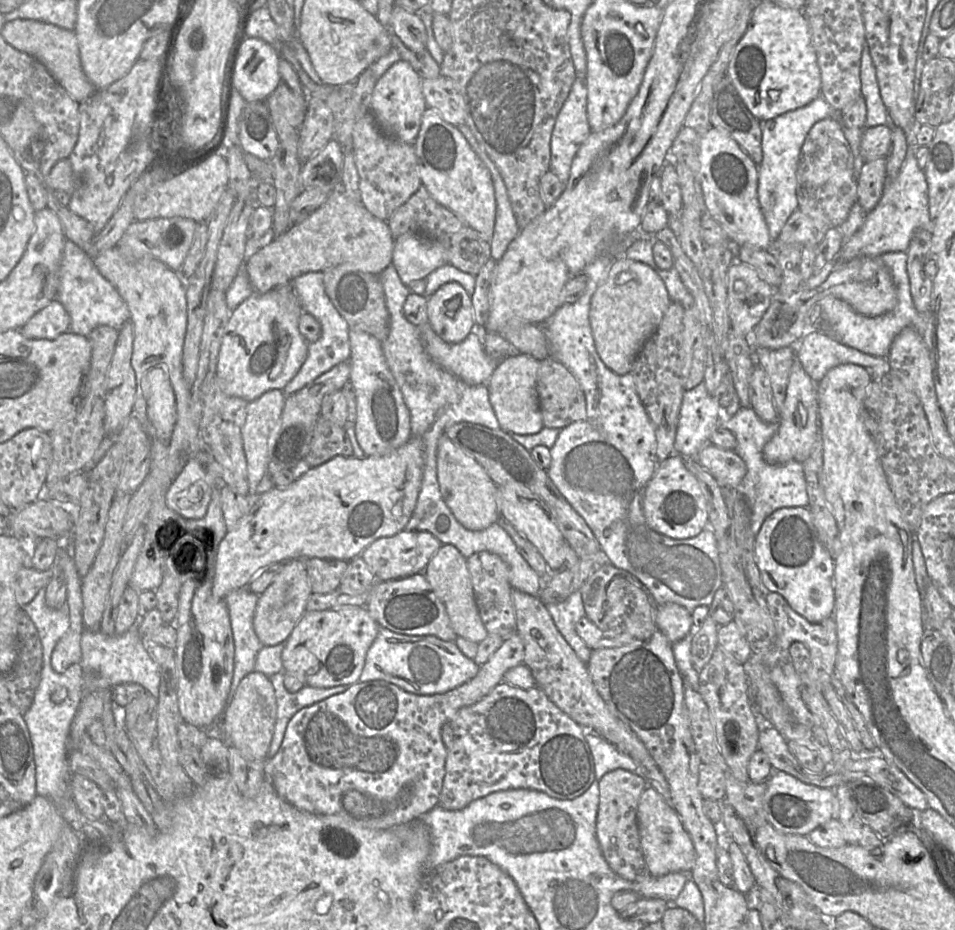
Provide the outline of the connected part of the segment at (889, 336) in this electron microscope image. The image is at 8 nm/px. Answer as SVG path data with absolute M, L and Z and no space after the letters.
M907 251L886 252L879 260L889 270L896 288L897 303L895 307L879 316L864 316L857 313L847 302L835 297L826 296L818 304L821 306L821 321L829 328L834 339L857 349L865 354L887 358L889 349L896 336L905 328L913 327L923 337L927 347L933 353L933 309L931 301L930 314L921 315L914 307L910 292L909 277L906 269Z

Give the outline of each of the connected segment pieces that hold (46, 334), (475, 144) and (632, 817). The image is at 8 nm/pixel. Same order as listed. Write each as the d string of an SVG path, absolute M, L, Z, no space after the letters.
M56 299L32 316L20 329L28 339L56 339L69 331L70 317L63 305Z
M466 123L456 127L464 135L474 152L484 162L492 177L496 199L496 218L493 236L490 241L491 259L498 261L505 254L509 244L517 237L520 228L518 227L505 183L495 163L488 156Z
M624 769L606 773L599 782L597 841L611 870L631 882L644 882L651 878L643 855L637 823L639 799L648 786L645 778Z

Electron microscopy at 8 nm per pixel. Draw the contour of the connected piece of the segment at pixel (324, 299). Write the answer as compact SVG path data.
M308 272L293 279L292 287L303 312L312 315L321 326L321 334L318 340L308 343L307 357L297 374L287 383L282 392L287 397L299 391L317 377L330 370L339 363L349 360L350 342L349 325L337 311L325 292L323 272Z

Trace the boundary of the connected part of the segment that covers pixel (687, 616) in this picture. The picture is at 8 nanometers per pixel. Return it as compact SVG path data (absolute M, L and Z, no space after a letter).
M675 603L657 605L655 623L671 644L680 641L689 633L693 634L695 630L692 611Z

